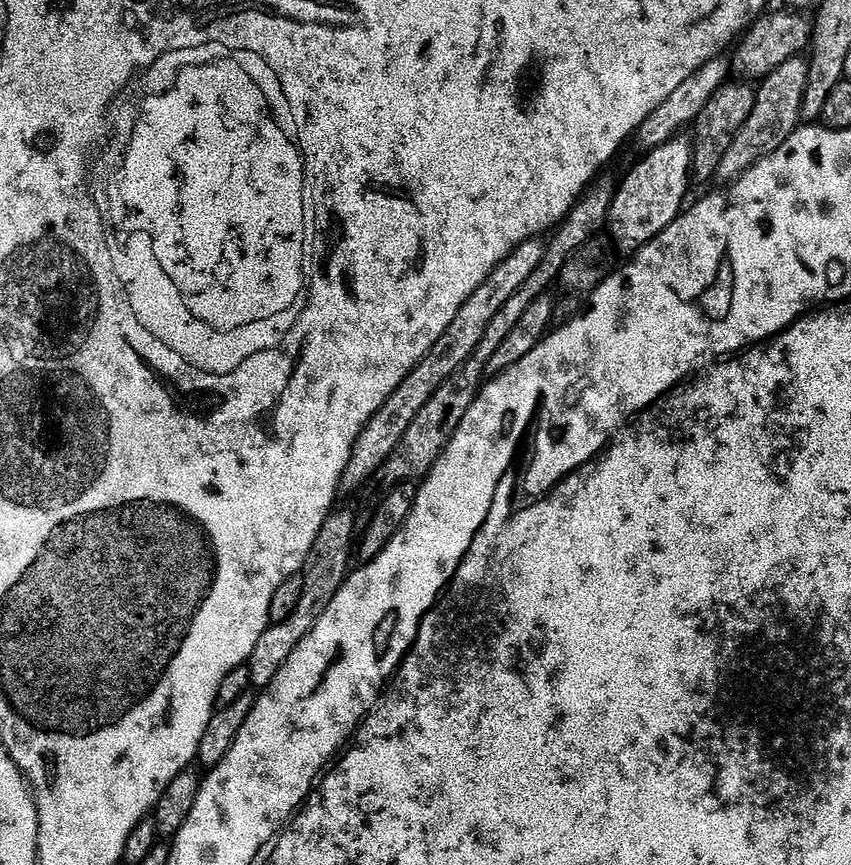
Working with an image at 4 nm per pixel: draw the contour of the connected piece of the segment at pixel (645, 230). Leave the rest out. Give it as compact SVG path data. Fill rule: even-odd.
M684 138L668 140L662 146L651 149L640 160L640 164L636 164L628 173L625 174L624 180L619 181L616 189L616 197L612 199L609 206L606 232L612 235L612 240L627 254L635 254L649 244L658 234L662 234L662 230L666 230L666 226L674 223L677 216L680 215L685 207L684 195L688 192L688 171L694 168L694 148L691 143Z

